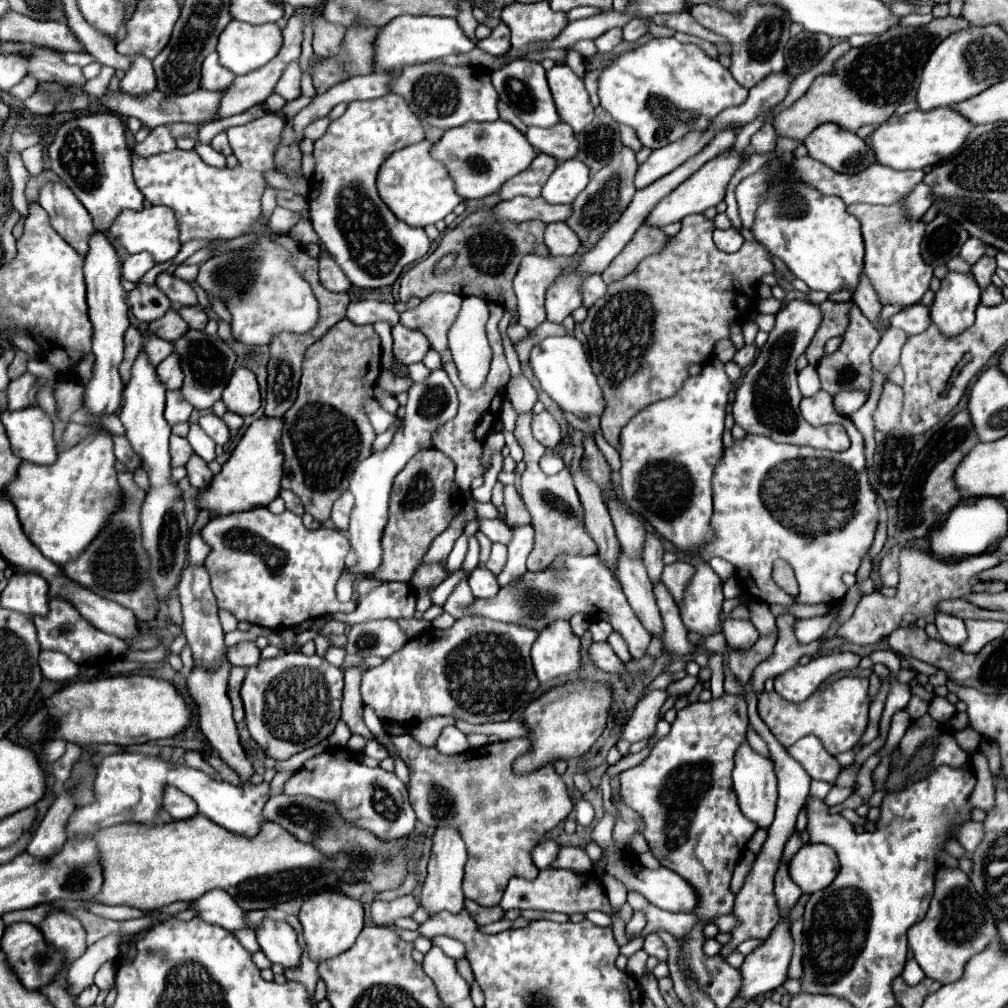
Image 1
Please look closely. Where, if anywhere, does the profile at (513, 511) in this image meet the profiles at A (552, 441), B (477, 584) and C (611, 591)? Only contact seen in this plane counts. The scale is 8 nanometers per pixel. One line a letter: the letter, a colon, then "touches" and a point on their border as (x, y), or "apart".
A: apart
B: apart
C: apart

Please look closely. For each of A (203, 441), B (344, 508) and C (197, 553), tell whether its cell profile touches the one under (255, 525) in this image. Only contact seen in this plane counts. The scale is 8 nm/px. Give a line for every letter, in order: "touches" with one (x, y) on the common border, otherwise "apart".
A: apart
B: touches (337, 529)
C: touches (207, 545)

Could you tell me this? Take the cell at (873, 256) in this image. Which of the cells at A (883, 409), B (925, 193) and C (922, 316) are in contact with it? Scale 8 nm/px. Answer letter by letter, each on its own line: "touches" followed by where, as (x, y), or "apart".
A: apart
B: touches (908, 214)
C: touches (910, 305)

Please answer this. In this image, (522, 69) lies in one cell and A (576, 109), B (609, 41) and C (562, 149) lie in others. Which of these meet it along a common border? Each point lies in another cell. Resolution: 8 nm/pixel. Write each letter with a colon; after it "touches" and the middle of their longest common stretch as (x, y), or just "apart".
A: touches (552, 96)
B: apart
C: touches (544, 127)

